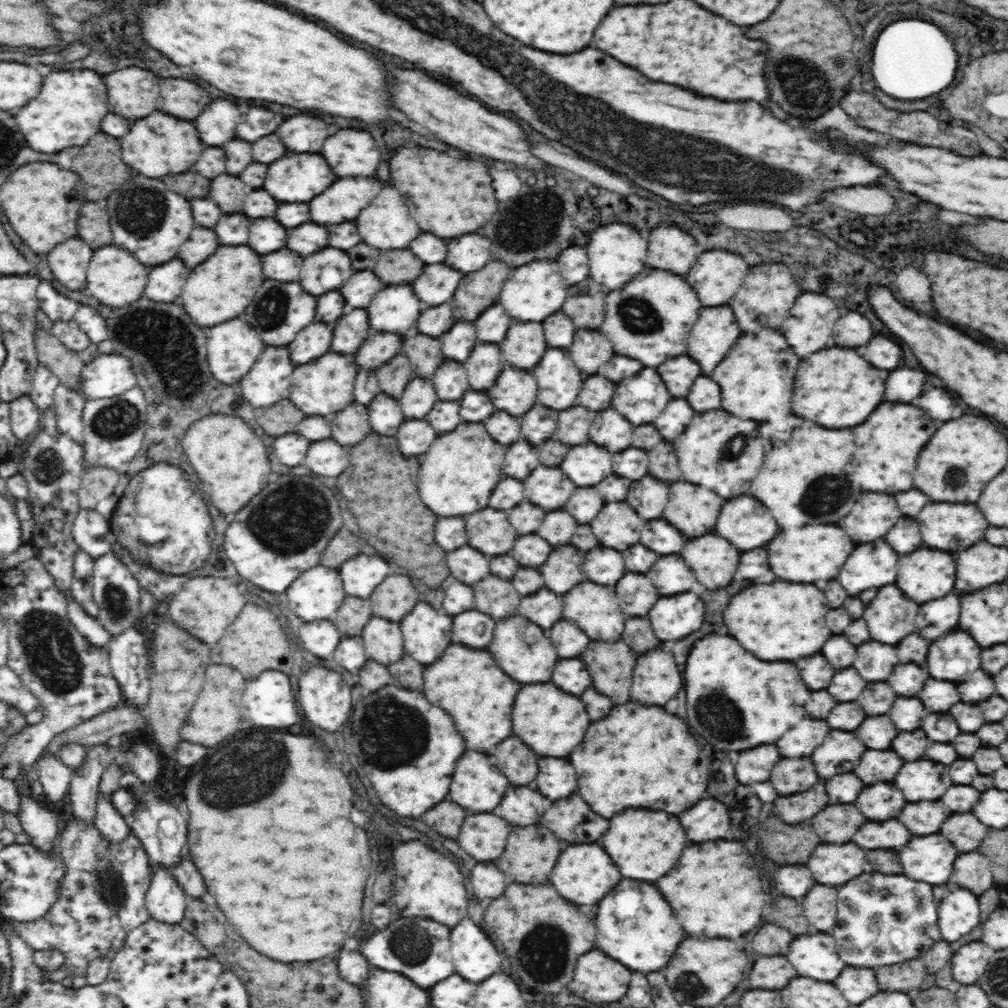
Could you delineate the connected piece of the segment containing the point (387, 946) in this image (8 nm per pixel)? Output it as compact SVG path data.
M400 918L390 928L386 927L374 934L370 940L362 942L360 952L366 956L372 968L402 973L414 985L427 989L456 972L450 956L450 928L438 922L424 922L424 918Z

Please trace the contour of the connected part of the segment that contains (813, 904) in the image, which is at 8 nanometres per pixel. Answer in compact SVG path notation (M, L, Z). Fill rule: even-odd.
M816 884L806 896L804 896L804 916L816 928L818 932L828 932L836 926L837 914L836 888L820 886Z

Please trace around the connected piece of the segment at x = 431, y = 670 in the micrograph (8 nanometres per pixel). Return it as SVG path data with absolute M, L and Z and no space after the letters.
M460 644L448 646L444 654L424 670L424 694L434 704L444 708L458 732L464 736L468 750L486 752L512 732L512 704L520 684L504 674L492 654L486 650L472 650Z

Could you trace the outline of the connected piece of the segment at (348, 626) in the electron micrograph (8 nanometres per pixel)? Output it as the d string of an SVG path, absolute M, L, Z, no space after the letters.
M348 598L344 599L344 604L338 608L334 616L333 624L339 633L346 636L360 636L367 626L368 620L372 618L373 610L368 598Z

